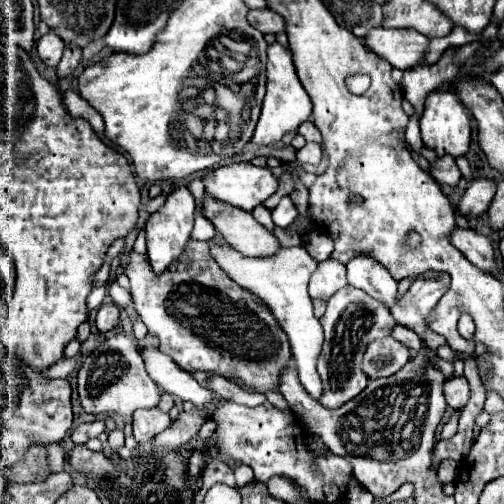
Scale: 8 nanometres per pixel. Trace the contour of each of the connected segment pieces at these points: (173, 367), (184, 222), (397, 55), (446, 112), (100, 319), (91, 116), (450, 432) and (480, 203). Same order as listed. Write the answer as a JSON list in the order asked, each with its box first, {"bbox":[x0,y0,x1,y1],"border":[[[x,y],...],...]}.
[{"bbox":[142,334,214,406],"border":[[[150,334],[146,336],[146,344],[148,348],[142,350],[142,358],[148,374],[164,392],[178,396],[180,400],[190,400],[194,406],[206,406],[214,402],[214,392],[200,386],[190,372],[184,372],[178,364],[172,364],[172,360],[168,360],[168,356],[156,348],[156,340],[152,340]]]},{"bbox":[144,186,196,274],"border":[[[178,186],[168,194],[168,198],[160,206],[160,210],[148,218],[146,228],[144,228],[146,244],[148,244],[148,260],[156,274],[162,274],[170,266],[170,262],[176,260],[176,256],[180,256],[180,252],[184,250],[184,246],[190,238],[192,226],[194,226],[194,212],[196,212],[194,196],[190,194],[190,190],[186,186]]]},{"bbox":[362,26,428,70],"border":[[[382,26],[372,28],[362,44],[376,56],[388,60],[394,68],[406,70],[424,58],[428,38],[416,30],[386,30]]]},{"bbox":[420,90,470,158],"border":[[[436,90],[426,98],[424,112],[420,116],[420,130],[422,130],[422,142],[428,148],[432,148],[438,156],[450,154],[456,158],[464,156],[470,148],[470,118],[462,102],[448,90]]]},{"bbox":[96,304,120,334],"border":[[[102,304],[100,310],[98,310],[98,316],[96,316],[96,328],[106,334],[110,330],[114,330],[114,326],[118,324],[118,318],[120,318],[120,310],[116,304]]]},{"bbox":[63,91,104,138],"border":[[[65,91],[63,102],[70,115],[86,117],[98,136],[103,138],[104,122],[102,117],[76,91]]]},{"bbox":[442,410,460,440],"border":[[[456,410],[456,414],[452,414],[452,418],[444,424],[444,428],[442,428],[442,438],[444,438],[444,440],[448,440],[448,438],[452,438],[452,436],[456,434],[458,418],[460,418],[460,410]]]},{"bbox":[458,180,496,218],"border":[[[476,180],[466,188],[458,210],[466,218],[476,218],[488,210],[494,194],[496,194],[496,182],[494,180]]]}]

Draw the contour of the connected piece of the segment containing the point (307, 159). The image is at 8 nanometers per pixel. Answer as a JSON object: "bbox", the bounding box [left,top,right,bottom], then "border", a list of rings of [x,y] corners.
{"bbox":[296,142,322,165],"border":[[[307,142],[306,145],[297,151],[296,159],[301,163],[318,165],[322,159],[322,147],[318,143]]]}

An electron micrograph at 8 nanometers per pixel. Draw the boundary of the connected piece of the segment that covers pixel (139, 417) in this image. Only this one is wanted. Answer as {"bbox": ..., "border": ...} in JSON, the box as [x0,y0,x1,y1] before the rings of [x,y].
{"bbox":[134,406,170,442],"border":[[[158,406],[148,410],[136,410],[134,412],[134,438],[136,442],[148,442],[156,434],[160,434],[164,428],[168,428],[170,416],[162,412]]]}

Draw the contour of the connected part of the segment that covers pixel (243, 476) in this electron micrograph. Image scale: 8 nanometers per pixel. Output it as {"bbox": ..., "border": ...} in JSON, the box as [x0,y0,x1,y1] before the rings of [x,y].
{"bbox":[234,464,255,487],"border":[[[243,464],[234,470],[234,476],[239,487],[245,486],[255,480],[252,469]]]}

